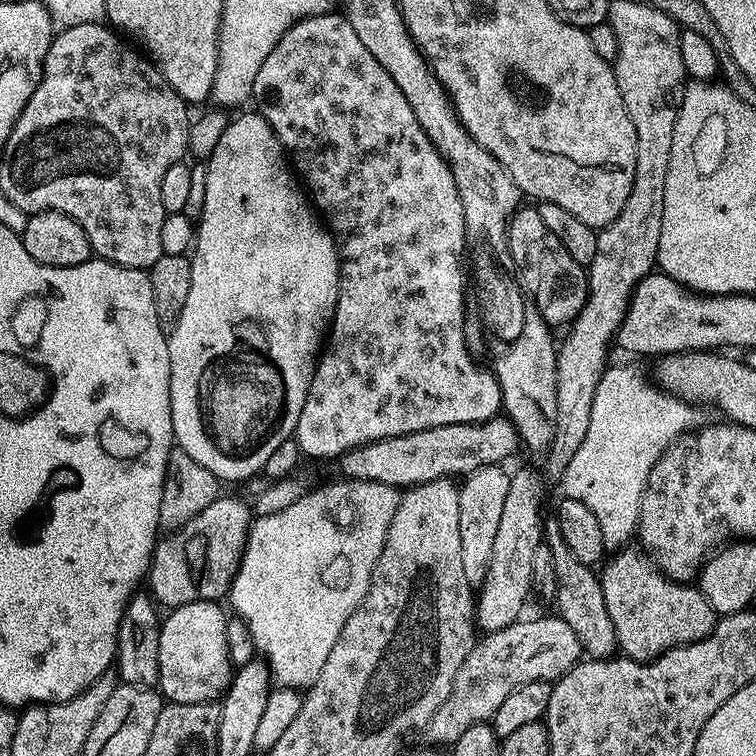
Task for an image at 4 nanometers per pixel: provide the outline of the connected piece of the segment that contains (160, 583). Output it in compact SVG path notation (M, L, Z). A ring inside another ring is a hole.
M221 494L217 500L210 502L210 506L206 506L206 510L202 510L202 514L190 518L190 522L180 528L169 531L165 540L164 537L157 539L146 584L151 595L163 607L165 604L165 609L171 610L179 604L189 604L195 600L220 602L223 596L225 599L229 595L232 579L236 577L240 560L244 557L248 531L252 529L254 519L249 501L244 500Z

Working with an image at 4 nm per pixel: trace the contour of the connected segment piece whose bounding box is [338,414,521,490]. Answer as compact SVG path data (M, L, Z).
M497 414L486 422L434 426L401 436L391 436L352 448L339 457L341 477L349 480L373 480L406 490L413 484L456 478L487 464L503 465L521 447L520 435L507 415Z

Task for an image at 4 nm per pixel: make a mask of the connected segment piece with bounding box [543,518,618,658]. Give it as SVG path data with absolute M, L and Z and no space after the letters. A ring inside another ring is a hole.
M545 519L543 543L548 544L553 551L556 579L555 611L564 619L566 626L570 626L574 634L578 634L580 647L589 657L611 657L617 651L618 645L614 622L610 620L610 613L606 608L606 594L602 594L599 575L594 571L593 565L583 564L578 562L578 558L574 558L574 554L562 538L559 519Z

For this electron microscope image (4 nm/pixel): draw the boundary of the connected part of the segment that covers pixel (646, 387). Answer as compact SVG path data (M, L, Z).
M620 364L605 368L598 388L594 390L594 404L590 406L590 426L582 444L570 458L562 477L563 495L570 500L582 502L589 510L594 510L594 518L598 518L598 526L602 526L602 534L608 535L613 546L624 546L628 540L637 535L640 526L640 500L650 478L650 470L658 462L658 458L670 445L675 444L679 436L691 433L705 423L706 417L700 413L699 407L689 401L673 396L649 381L636 368L628 364Z

